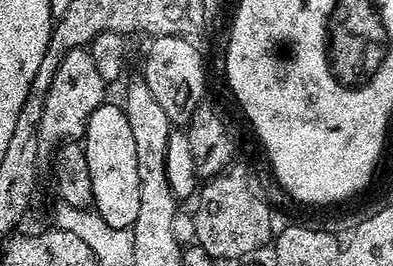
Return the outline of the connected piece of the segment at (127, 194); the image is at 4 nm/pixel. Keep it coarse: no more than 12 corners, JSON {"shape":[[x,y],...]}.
{"shape":[[120,103],[85,127],[92,207],[107,226],[139,215],[135,138]]}

